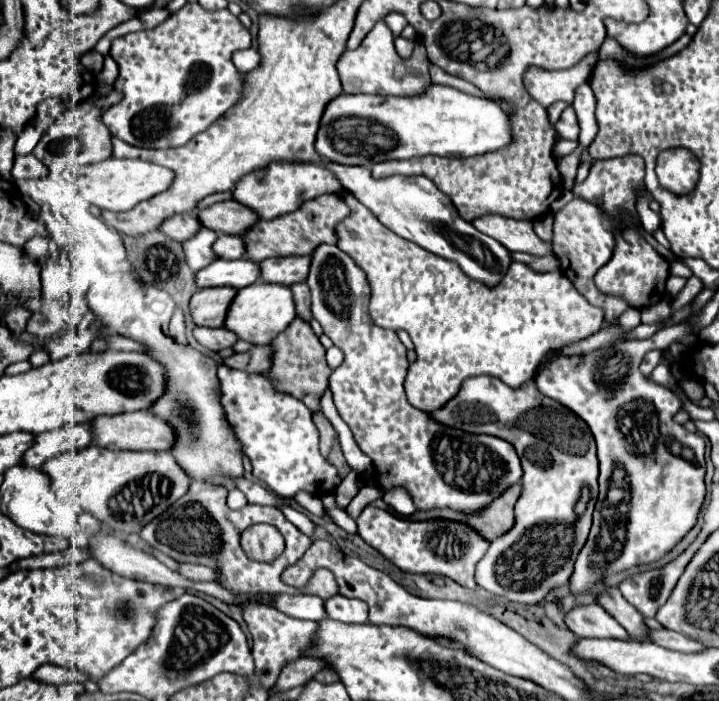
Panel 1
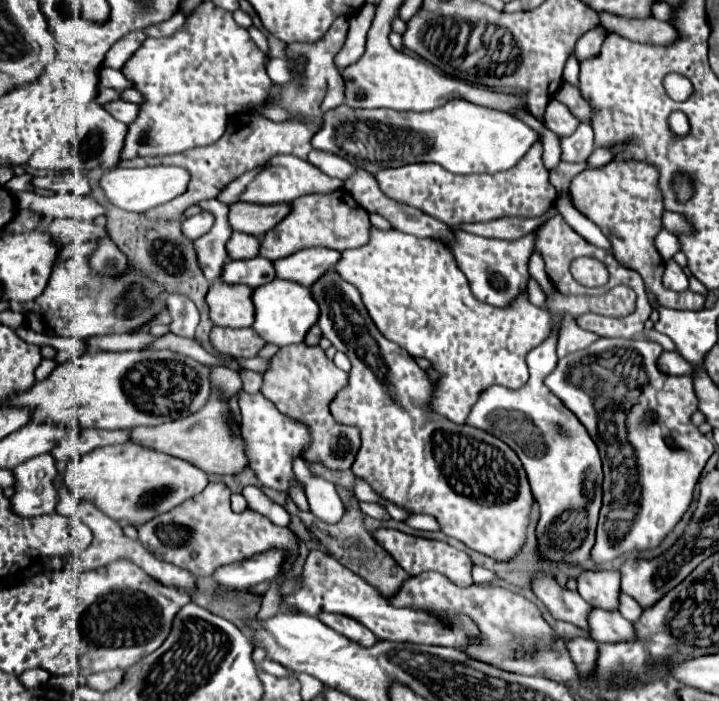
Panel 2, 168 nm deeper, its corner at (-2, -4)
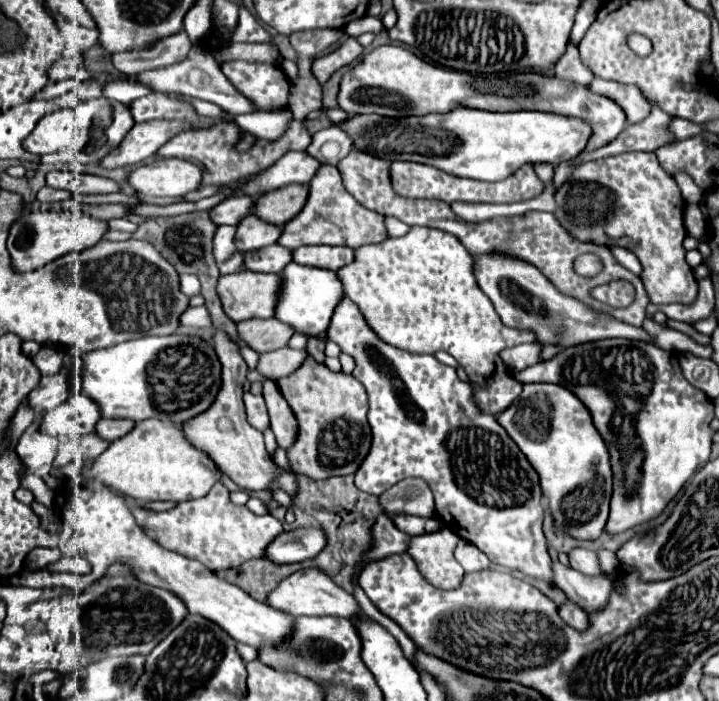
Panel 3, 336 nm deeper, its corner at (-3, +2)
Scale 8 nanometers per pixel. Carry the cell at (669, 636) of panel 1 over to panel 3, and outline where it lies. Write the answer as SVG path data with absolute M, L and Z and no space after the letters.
M553 561L551 569L555 573L555 585L587 613L593 613L607 603L611 591L611 579L607 575L587 577L559 561Z

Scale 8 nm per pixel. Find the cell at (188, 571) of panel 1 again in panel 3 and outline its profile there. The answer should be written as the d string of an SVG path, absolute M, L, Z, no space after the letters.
M295 529L281 533L269 547L265 557L273 563L299 563L313 559L327 545L327 533L319 529Z

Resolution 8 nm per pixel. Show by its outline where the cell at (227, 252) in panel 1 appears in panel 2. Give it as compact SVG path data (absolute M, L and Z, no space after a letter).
M234 231L226 243L230 259L252 259L258 255L258 247L260 247L260 241L256 237L238 233L238 231Z

